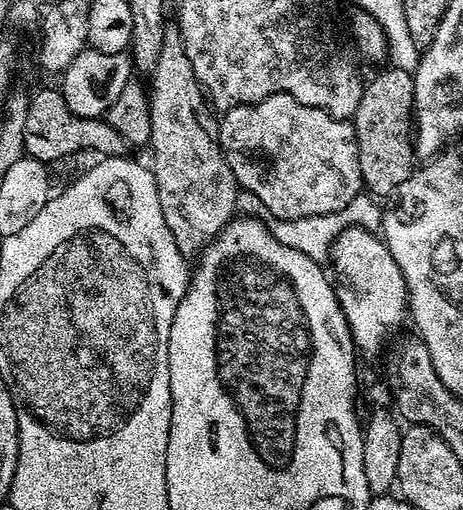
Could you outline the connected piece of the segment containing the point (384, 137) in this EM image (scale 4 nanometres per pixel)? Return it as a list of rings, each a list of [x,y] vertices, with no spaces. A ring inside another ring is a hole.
[[[390,66],[366,82],[359,109],[352,124],[357,133],[361,182],[364,190],[374,197],[388,197],[411,177],[415,170],[415,85],[410,72]]]

